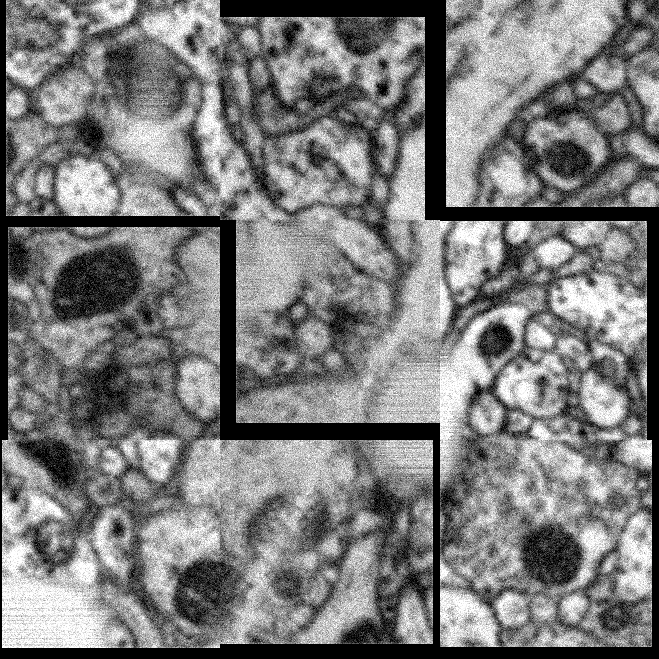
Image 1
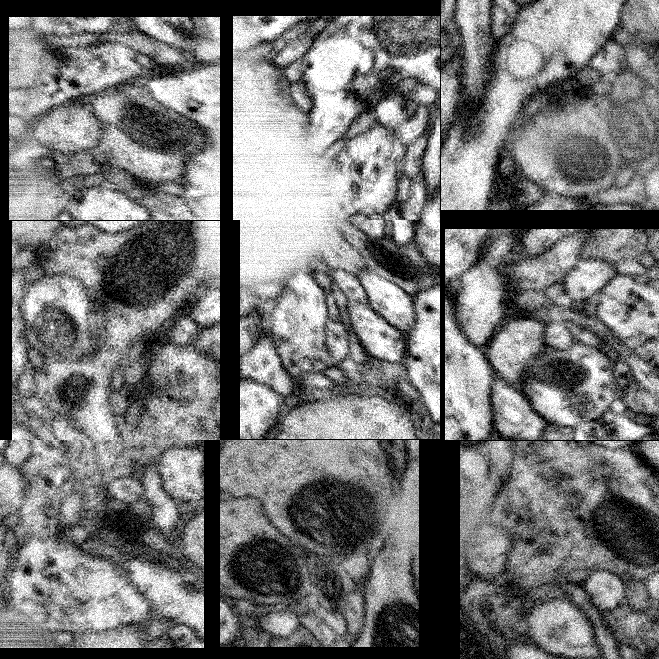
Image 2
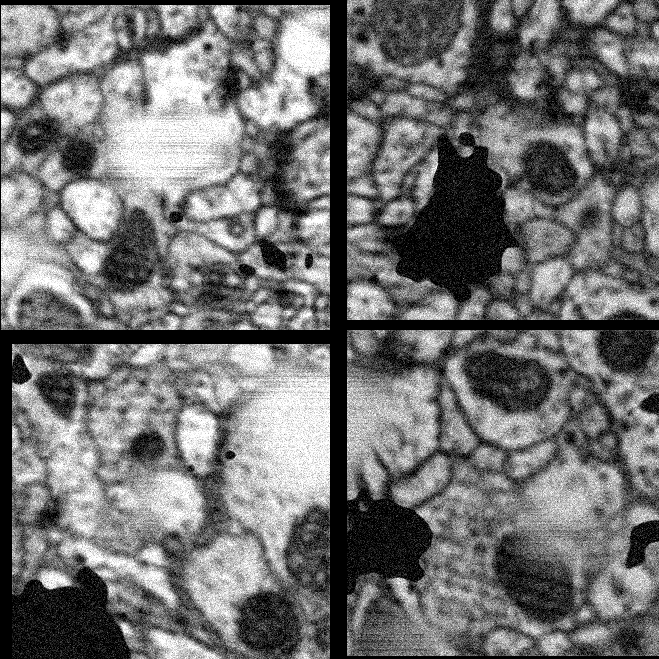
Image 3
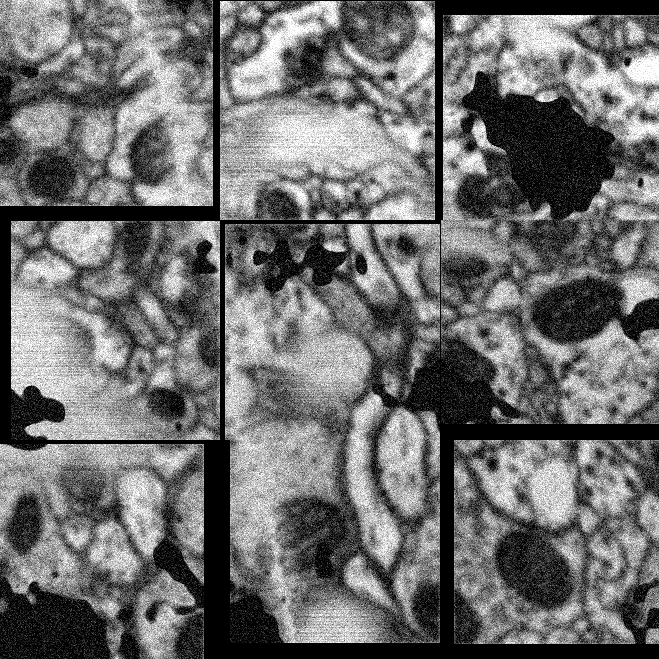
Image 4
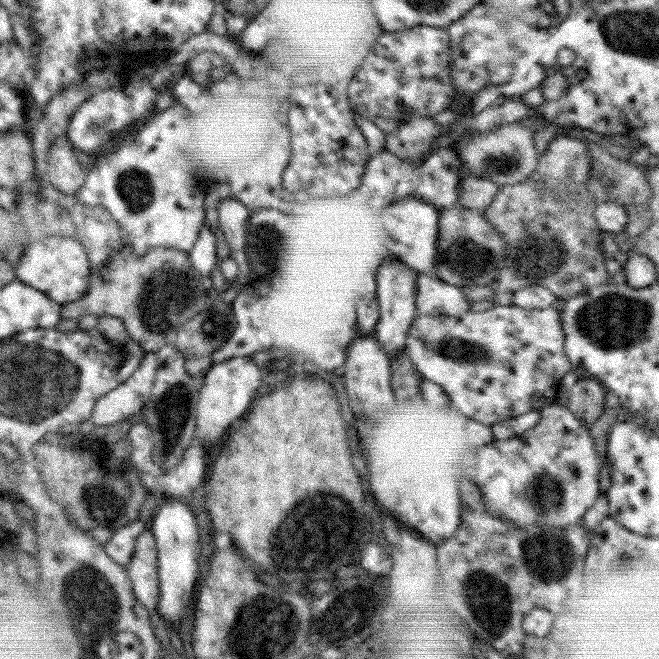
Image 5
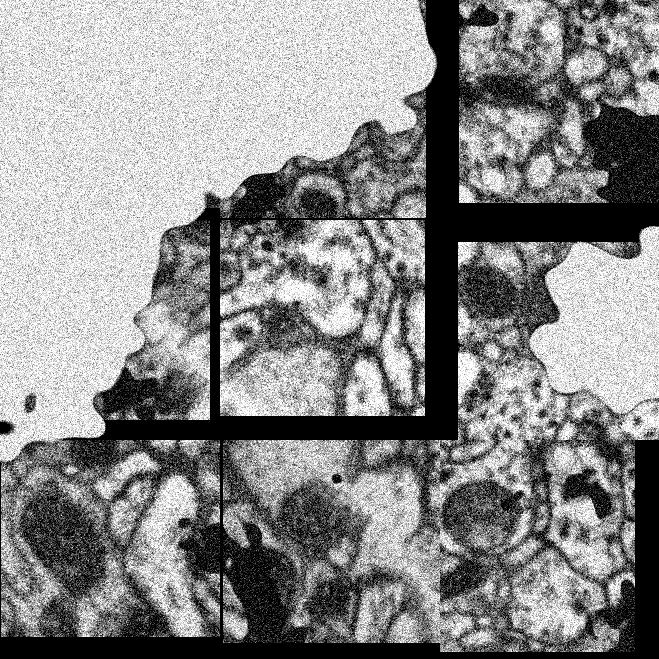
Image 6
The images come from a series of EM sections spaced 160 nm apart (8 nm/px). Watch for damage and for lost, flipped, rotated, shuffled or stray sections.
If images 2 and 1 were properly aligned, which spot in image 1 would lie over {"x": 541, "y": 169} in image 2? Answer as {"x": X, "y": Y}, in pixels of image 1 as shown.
{"x": 534, "y": 163}

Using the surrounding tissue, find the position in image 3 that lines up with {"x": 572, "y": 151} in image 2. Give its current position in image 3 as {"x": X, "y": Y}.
{"x": 548, "y": 167}

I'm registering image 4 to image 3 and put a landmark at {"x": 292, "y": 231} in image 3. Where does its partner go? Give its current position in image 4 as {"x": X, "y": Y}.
{"x": 266, "y": 200}

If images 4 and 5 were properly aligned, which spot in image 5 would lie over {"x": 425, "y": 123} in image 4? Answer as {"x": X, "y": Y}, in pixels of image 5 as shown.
{"x": 382, "y": 119}

